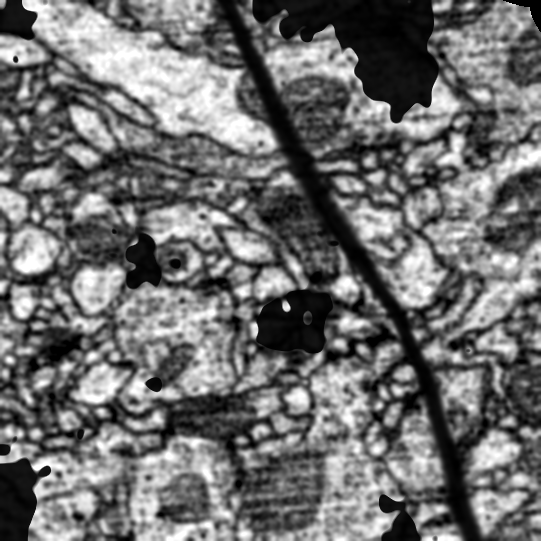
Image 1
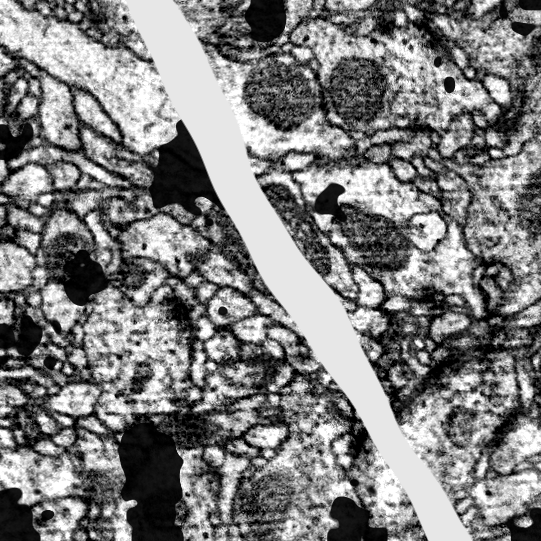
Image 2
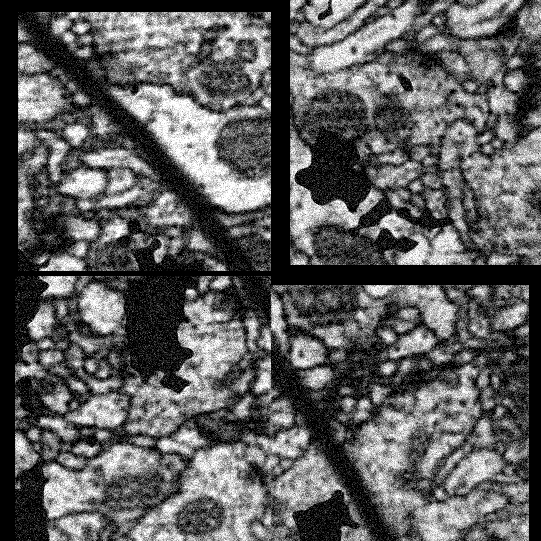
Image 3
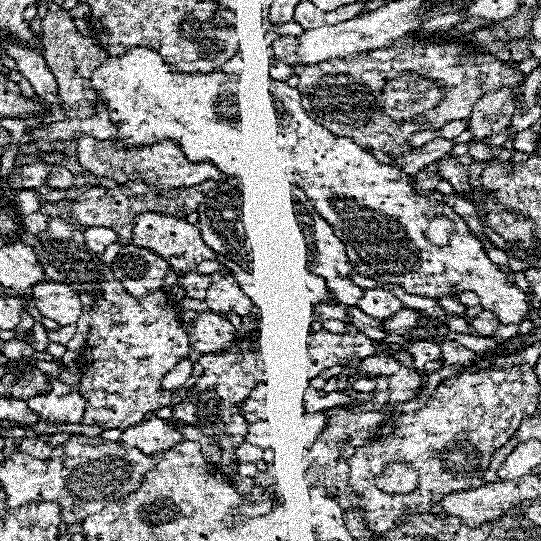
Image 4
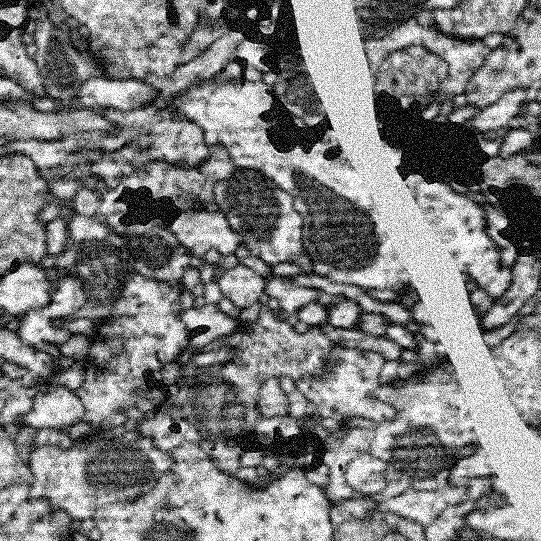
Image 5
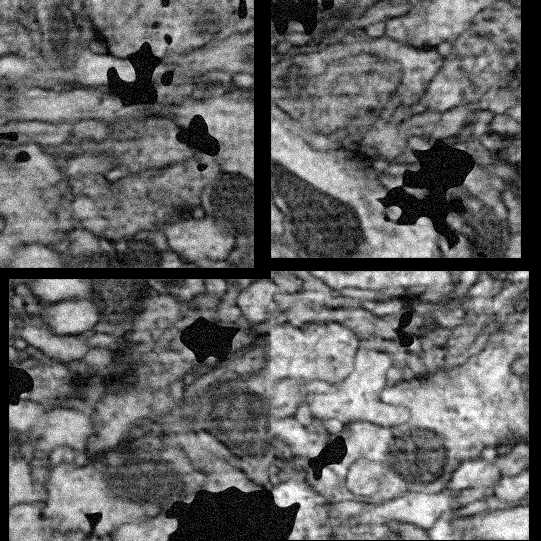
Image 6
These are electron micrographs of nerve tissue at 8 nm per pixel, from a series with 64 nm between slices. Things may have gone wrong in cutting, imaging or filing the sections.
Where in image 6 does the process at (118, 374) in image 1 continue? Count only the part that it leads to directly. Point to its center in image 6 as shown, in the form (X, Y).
(63, 426)

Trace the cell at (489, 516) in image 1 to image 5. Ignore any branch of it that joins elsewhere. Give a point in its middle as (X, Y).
(423, 507)

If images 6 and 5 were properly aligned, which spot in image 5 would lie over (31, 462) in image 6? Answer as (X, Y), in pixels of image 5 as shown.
(16, 446)

